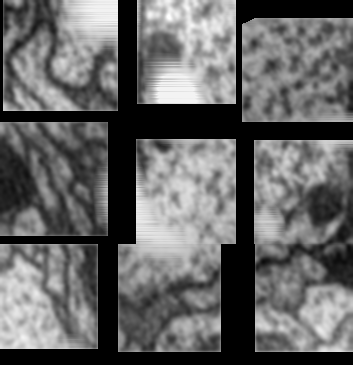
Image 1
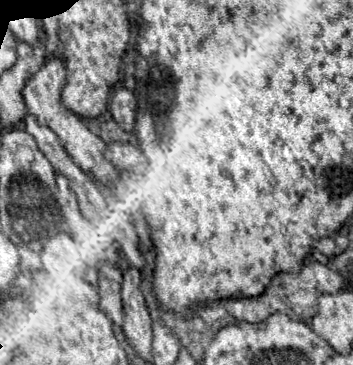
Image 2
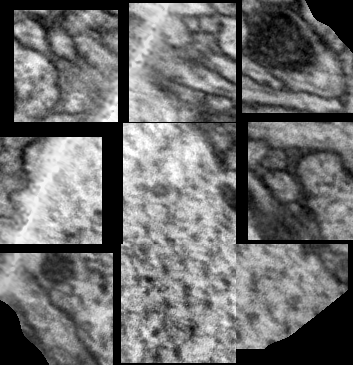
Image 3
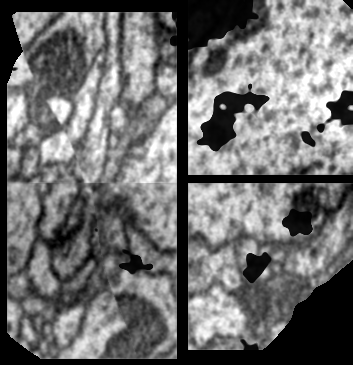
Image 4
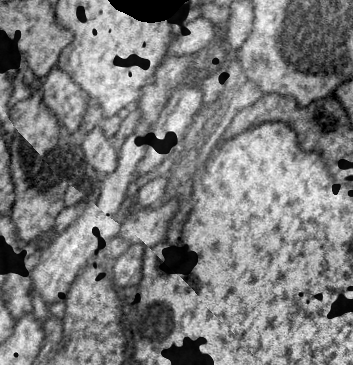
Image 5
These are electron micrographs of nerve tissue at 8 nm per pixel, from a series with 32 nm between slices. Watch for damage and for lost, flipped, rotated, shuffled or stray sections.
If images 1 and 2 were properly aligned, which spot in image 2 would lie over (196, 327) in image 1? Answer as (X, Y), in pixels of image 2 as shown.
(247, 340)

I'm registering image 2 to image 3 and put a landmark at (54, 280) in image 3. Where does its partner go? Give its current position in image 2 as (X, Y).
(351, 173)

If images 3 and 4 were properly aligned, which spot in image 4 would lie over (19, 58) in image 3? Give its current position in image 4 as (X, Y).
(90, 334)

